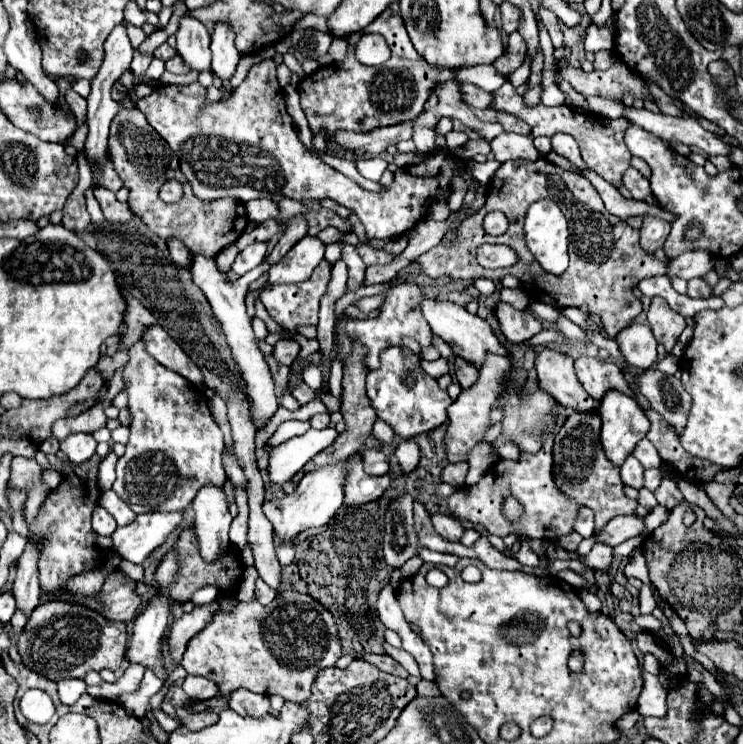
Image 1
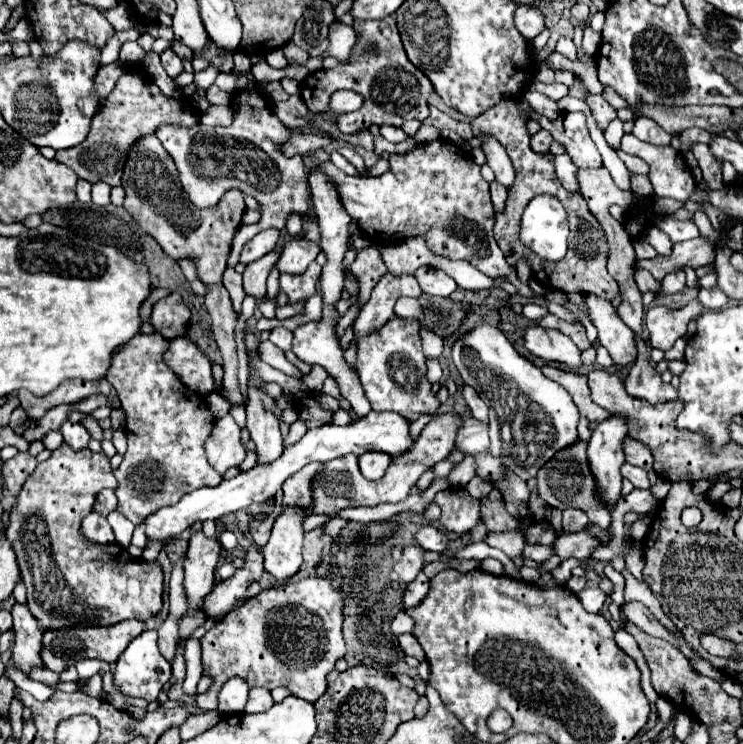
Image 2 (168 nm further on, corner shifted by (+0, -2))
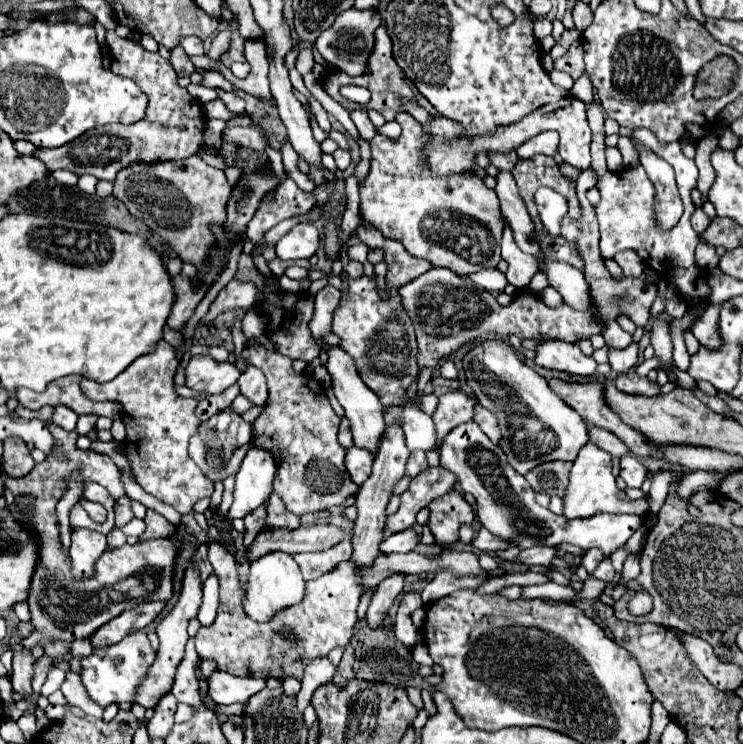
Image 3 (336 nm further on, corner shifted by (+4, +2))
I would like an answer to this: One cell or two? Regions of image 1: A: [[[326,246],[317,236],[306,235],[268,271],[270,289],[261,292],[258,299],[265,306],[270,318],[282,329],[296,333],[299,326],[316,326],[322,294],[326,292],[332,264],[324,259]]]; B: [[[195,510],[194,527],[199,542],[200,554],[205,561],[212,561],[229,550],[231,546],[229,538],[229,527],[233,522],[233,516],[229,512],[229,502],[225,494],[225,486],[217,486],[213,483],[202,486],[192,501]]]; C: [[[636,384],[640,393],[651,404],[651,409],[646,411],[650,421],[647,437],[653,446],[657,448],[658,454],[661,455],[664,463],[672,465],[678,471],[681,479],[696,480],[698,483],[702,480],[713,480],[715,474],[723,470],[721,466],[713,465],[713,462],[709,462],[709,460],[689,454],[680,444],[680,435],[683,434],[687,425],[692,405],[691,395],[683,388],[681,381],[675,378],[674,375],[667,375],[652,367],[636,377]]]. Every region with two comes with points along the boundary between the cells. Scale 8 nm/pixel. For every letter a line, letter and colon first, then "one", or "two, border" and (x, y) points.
A: two, border (324, 259), (316, 266), (307, 279), (296, 283), (270, 285)
B: one
C: two, border (651, 409), (656, 411), (679, 437)

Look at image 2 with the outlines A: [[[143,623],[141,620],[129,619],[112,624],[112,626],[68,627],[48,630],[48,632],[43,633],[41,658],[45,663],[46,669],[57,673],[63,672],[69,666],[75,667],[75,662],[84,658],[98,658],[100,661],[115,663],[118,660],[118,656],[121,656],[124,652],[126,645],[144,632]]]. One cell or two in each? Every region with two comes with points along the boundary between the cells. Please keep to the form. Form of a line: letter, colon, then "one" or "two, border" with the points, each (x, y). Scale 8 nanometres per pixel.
A: one

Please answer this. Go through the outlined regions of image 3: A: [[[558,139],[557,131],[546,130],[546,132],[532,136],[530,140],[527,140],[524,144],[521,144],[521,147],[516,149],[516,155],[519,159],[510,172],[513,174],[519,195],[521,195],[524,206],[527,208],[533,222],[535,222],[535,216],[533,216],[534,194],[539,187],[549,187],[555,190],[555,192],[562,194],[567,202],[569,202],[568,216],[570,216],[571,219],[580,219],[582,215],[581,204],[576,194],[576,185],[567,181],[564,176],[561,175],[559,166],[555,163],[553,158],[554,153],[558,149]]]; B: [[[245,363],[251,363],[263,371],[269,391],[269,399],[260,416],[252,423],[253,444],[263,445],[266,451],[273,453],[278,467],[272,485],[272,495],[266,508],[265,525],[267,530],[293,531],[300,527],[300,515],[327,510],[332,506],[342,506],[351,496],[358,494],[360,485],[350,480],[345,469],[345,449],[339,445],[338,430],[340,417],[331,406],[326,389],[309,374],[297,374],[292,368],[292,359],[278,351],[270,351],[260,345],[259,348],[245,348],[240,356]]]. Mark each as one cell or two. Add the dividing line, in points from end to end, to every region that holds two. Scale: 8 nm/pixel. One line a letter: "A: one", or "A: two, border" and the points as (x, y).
A: two, border (552, 157), (546, 154), (536, 154), (519, 159)
B: two, border (273, 489), (281, 498), (281, 502), (290, 511), (299, 515)

